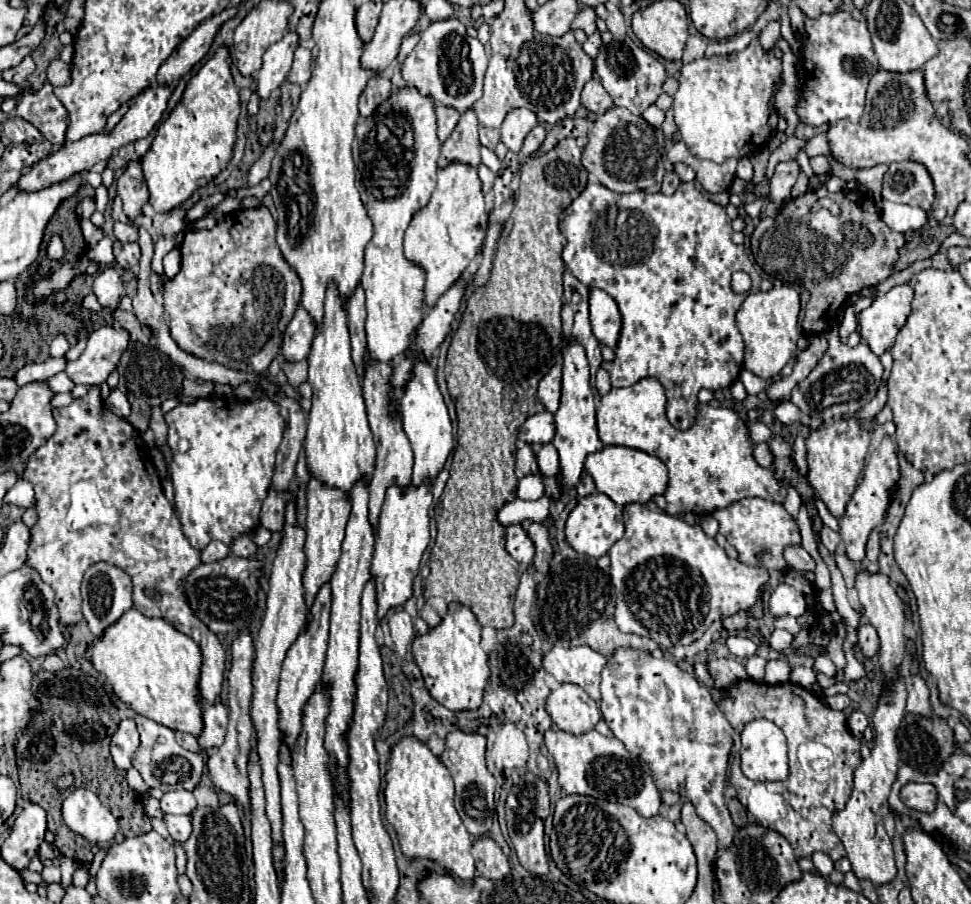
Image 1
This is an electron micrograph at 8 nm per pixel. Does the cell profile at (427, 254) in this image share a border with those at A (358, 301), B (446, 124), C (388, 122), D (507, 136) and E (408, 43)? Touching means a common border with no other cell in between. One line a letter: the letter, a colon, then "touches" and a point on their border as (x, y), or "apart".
A: apart
B: apart
C: touches (403, 241)
D: apart
E: apart

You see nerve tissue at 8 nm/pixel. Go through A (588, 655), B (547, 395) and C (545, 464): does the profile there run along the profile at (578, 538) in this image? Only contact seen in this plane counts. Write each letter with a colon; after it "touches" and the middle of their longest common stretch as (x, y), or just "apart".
A: apart
B: apart
C: apart

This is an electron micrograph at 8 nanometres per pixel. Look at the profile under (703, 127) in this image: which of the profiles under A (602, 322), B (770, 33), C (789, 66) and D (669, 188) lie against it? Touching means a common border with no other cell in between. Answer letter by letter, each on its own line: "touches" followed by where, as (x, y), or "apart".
A: apart
B: touches (762, 46)
C: touches (781, 67)
D: apart

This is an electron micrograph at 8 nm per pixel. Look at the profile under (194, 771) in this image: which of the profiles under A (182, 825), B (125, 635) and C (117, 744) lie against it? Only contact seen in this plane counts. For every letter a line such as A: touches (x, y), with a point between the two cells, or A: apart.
A: apart
B: touches (156, 721)
C: touches (139, 741)

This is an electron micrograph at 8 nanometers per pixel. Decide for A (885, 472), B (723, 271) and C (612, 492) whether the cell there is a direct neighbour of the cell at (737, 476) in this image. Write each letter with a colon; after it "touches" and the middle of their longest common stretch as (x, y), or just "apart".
A: apart
B: touches (666, 400)
C: touches (653, 455)

